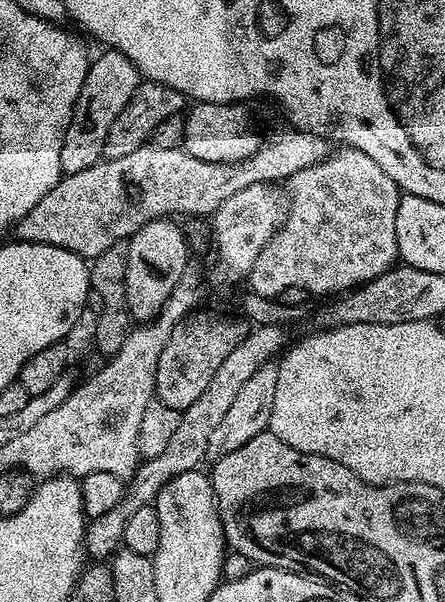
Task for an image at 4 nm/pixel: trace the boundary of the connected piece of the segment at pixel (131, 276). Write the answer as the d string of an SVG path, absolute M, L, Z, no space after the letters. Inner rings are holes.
M161 219L146 223L127 240L126 303L133 322L147 323L159 315L166 299L170 299L174 287L178 287L189 268L188 241L172 221L175 220Z

